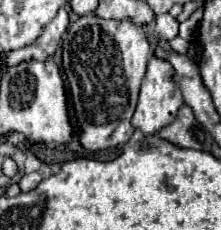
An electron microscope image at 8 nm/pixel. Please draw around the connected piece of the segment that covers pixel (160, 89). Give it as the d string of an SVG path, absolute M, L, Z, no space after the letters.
M152 57L148 61L148 71L144 75L142 81L142 89L140 89L140 99L132 117L132 125L140 131L144 131L144 135L154 135L160 129L164 129L168 123L172 123L172 119L176 119L178 109L184 105L182 95L178 85L172 81L172 67L166 61L160 61L156 57Z

